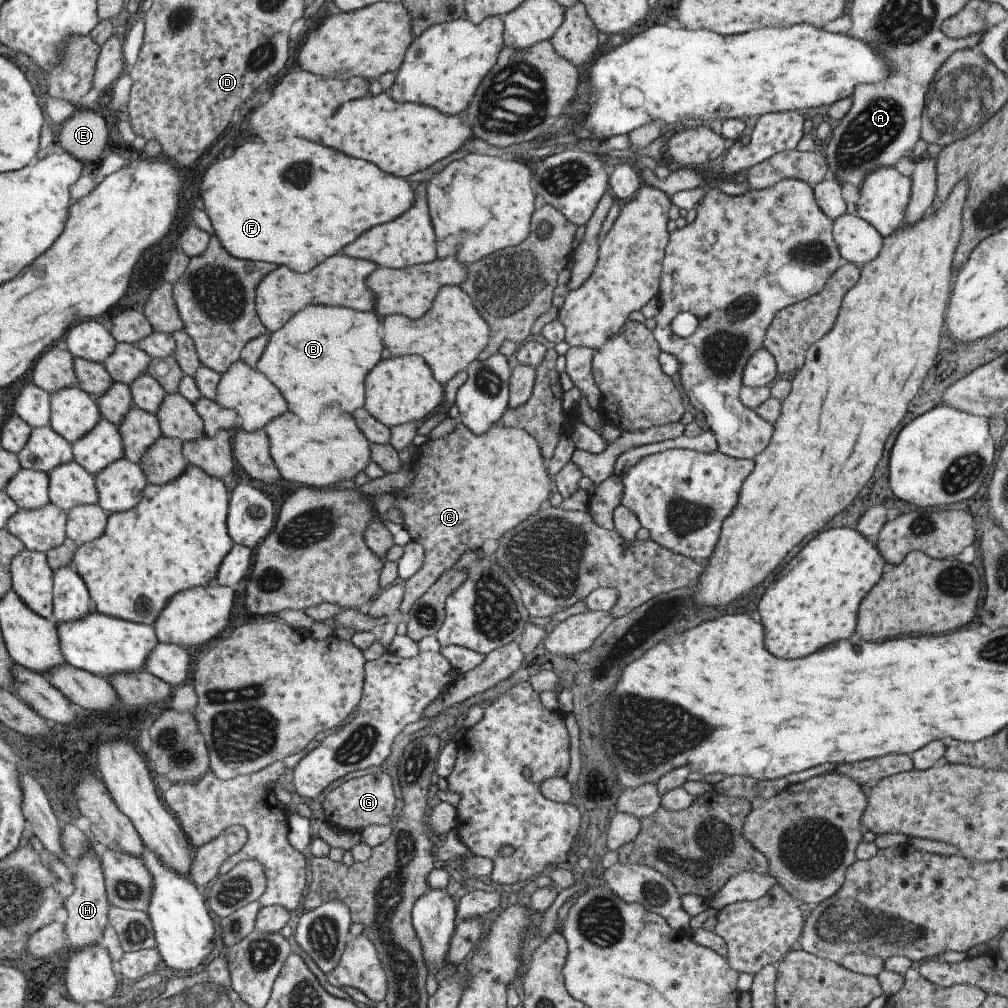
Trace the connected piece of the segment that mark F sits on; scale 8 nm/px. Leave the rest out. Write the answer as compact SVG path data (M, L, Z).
M299 137L277 138L271 144L243 142L227 160L209 166L197 188L213 236L232 257L283 264L295 272L311 270L323 258L353 242L363 230L399 216L410 207L414 192L405 180L379 172L365 160L349 158Z

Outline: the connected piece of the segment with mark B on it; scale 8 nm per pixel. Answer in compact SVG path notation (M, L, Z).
M307 306L268 336L261 356L253 364L285 398L287 410L303 422L315 422L321 406L337 404L343 412L363 406L363 378L381 359L377 313Z

